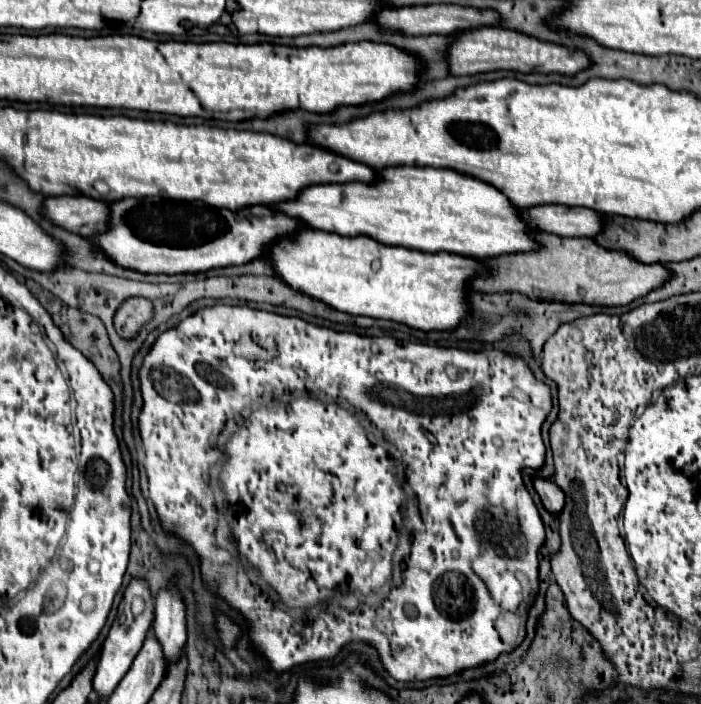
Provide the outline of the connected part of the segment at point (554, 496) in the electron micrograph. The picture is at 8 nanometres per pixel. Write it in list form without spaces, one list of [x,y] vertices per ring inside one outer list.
[[[534,478],[534,490],[538,492],[538,496],[542,498],[542,504],[548,512],[556,514],[562,510],[564,506],[564,492],[550,480],[544,478]]]

